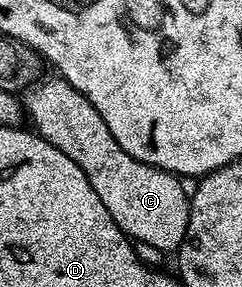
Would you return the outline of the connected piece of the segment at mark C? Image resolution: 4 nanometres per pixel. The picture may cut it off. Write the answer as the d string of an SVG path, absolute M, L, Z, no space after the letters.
M40 77L38 82L27 87L21 98L35 133L49 140L53 148L61 148L61 152L85 172L89 184L93 184L93 192L97 192L117 228L121 228L128 238L136 243L144 242L155 250L178 251L189 228L191 211L191 200L181 189L179 178L129 156L129 152L113 140L113 132L109 132L105 120L101 120L101 112L89 104L84 94L77 92L77 88L63 78L47 77Z

